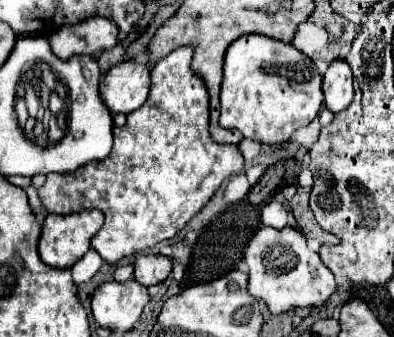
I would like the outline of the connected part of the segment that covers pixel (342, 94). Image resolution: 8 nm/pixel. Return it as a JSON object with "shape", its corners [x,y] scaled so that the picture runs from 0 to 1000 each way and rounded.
{"shape":[[[848,175],[822,223],[822,306],[843,335],[878,323],[893,306],[893,211],[873,175]]]}

